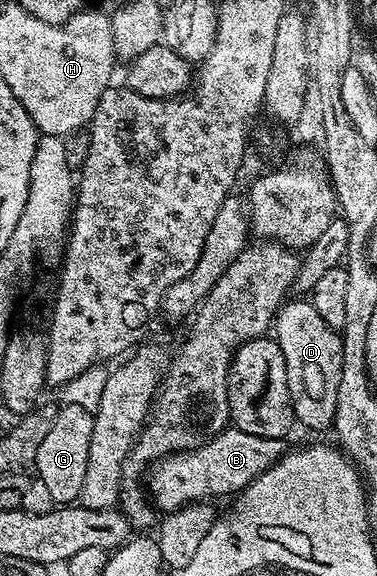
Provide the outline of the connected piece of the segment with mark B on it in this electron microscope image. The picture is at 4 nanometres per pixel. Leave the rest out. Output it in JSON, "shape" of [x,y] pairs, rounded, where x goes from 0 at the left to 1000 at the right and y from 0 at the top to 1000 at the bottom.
{"shape":[[[607,740],[520,776],[467,783],[406,802],[387,825],[390,858],[401,872],[435,891],[469,887],[512,870],[570,868],[570,859],[623,861],[759,788],[753,773],[753,762],[674,759]]]}

